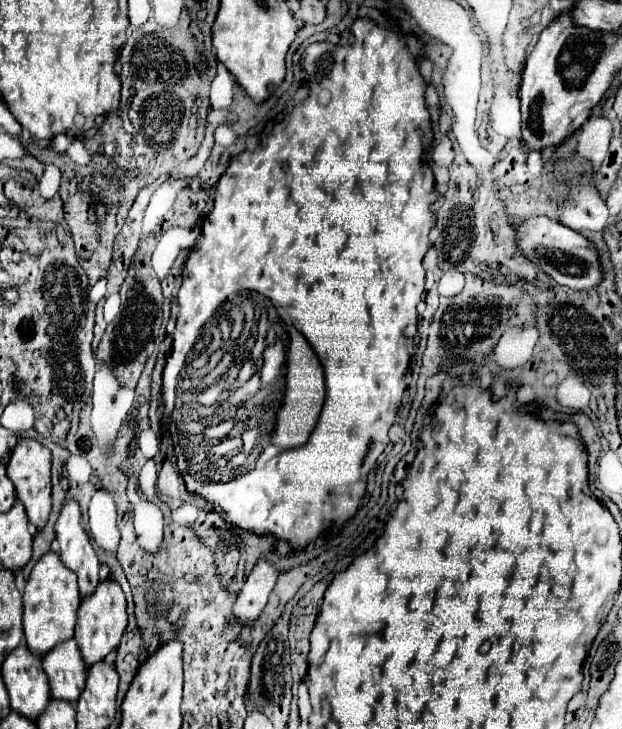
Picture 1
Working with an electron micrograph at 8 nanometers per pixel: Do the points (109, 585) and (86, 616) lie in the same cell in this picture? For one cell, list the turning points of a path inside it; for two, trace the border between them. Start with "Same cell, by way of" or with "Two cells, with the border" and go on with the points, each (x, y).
Same cell, by way of (104, 588)

